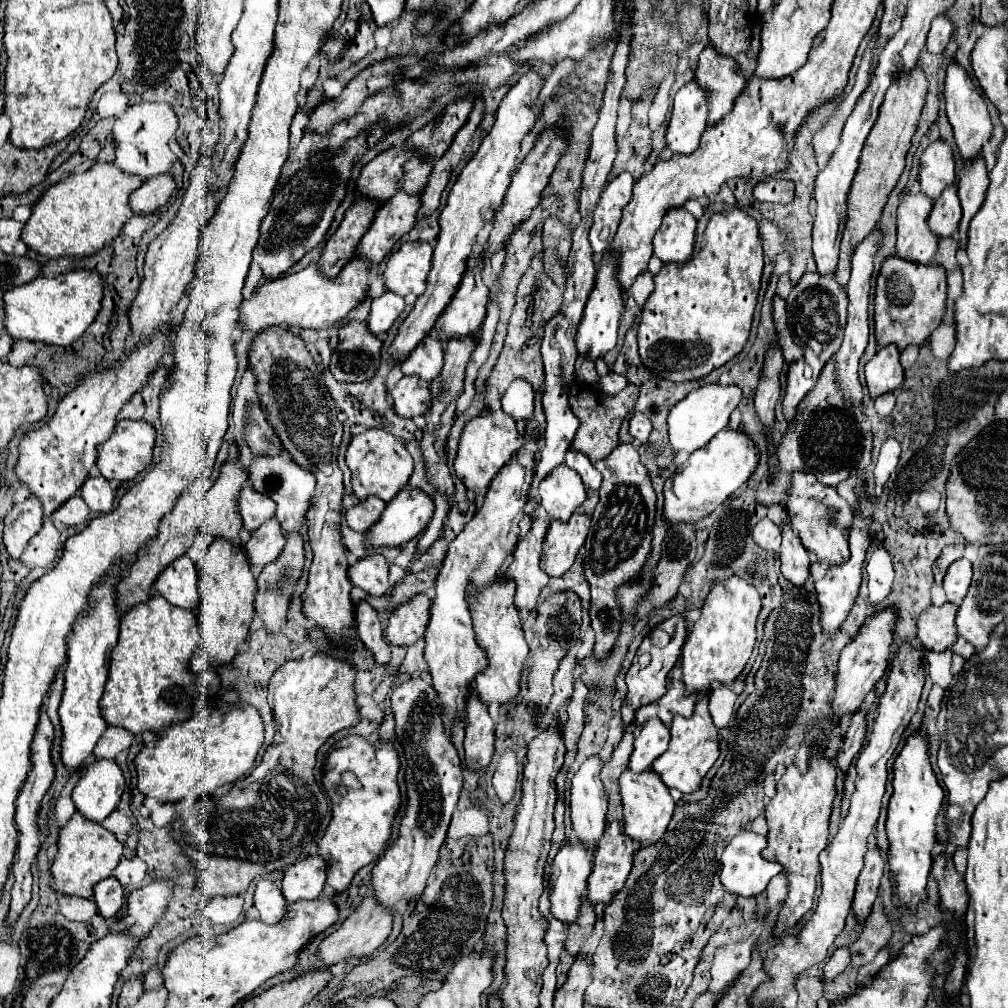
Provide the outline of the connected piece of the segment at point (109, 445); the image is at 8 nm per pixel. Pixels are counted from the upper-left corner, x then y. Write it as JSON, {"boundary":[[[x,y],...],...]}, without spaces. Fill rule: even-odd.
{"boundary":[[[123,418],[123,420],[117,422],[117,426],[115,426],[113,434],[109,436],[109,440],[99,444],[95,466],[99,468],[99,472],[107,480],[111,480],[111,478],[115,478],[119,482],[131,480],[149,466],[153,446],[155,446],[155,430],[151,428],[151,424],[147,424],[145,420],[127,420],[127,418]]]}

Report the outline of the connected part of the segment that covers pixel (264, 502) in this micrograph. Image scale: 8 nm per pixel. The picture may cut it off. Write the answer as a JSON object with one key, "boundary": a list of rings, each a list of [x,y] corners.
{"boundary":[[[245,486],[243,492],[239,492],[239,514],[243,520],[245,530],[255,530],[263,520],[269,520],[275,516],[275,502],[271,502],[261,492],[255,492],[251,486]]]}

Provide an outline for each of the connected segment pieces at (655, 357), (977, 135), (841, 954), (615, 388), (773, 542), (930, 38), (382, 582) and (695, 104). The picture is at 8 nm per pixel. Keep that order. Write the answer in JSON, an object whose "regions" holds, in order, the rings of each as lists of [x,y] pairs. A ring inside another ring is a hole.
{"regions":[[[[733,206],[731,210],[727,208],[723,214],[711,216],[705,236],[705,246],[689,262],[663,264],[661,272],[653,278],[655,290],[651,292],[641,310],[641,322],[637,332],[641,362],[651,374],[669,382],[699,380],[711,370],[729,362],[733,356],[737,356],[749,338],[751,320],[757,306],[757,292],[763,274],[763,248],[757,222],[743,210]]],[[[951,62],[947,66],[943,96],[945,96],[945,110],[947,110],[947,118],[953,126],[957,148],[959,148],[963,160],[973,160],[981,152],[983,142],[991,138],[991,120],[989,120],[987,104],[985,104],[981,92],[973,86],[969,74],[957,62]]],[[[840,947],[833,952],[833,956],[827,960],[823,972],[825,972],[825,978],[827,980],[833,980],[837,974],[841,974],[847,966],[849,966],[849,950],[847,947]]],[[[609,372],[607,376],[601,378],[601,392],[605,392],[605,394],[621,392],[625,386],[627,386],[627,378],[617,372]]],[[[763,518],[755,524],[753,528],[753,540],[755,544],[759,544],[761,548],[765,550],[773,550],[773,552],[779,552],[779,546],[781,546],[781,530],[775,522],[771,522],[769,518]]],[[[945,14],[935,18],[931,24],[931,30],[927,32],[925,50],[931,54],[941,54],[949,42],[951,34],[953,34],[953,22]]],[[[371,554],[359,560],[355,566],[349,568],[351,584],[365,590],[369,596],[387,596],[389,584],[389,566],[385,556]]],[[[697,82],[685,84],[673,100],[669,126],[665,132],[665,144],[673,154],[691,154],[699,146],[707,120],[707,94]]]]}

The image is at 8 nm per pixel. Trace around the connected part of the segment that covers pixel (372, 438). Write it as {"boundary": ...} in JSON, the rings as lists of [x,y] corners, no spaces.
{"boundary":[[[371,428],[363,434],[353,436],[347,448],[345,464],[351,470],[351,488],[359,500],[365,500],[365,496],[371,494],[379,496],[383,502],[393,500],[395,494],[407,486],[413,472],[413,460],[411,454],[405,450],[403,442],[381,428]]]}

